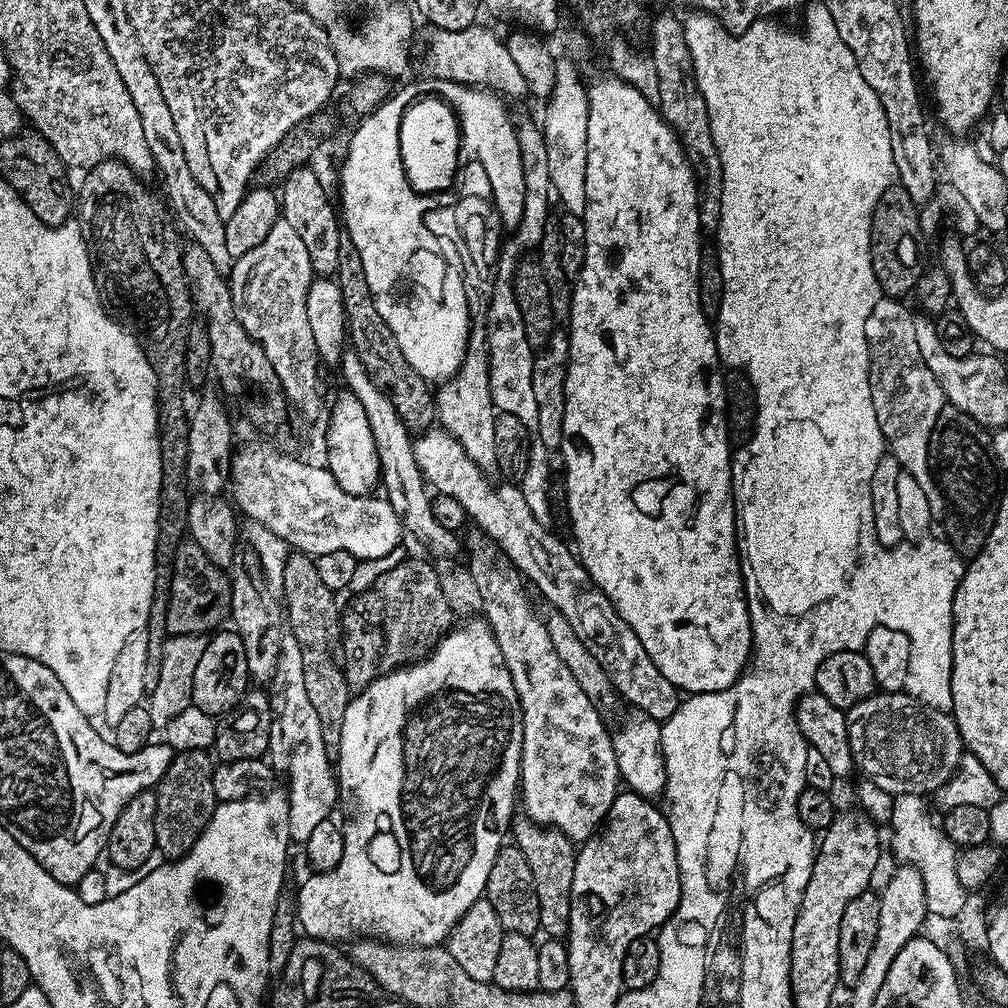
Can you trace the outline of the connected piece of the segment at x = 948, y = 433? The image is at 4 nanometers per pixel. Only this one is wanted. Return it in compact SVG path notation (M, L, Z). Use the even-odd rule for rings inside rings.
M945 403L934 422L934 430L928 435L928 463L936 487L944 495L943 535L959 556L976 556L994 526L1002 491L1002 472L992 449L991 435L970 414Z

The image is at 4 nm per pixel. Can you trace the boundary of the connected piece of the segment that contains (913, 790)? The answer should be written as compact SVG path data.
M882 692L868 696L846 712L846 734L850 742L853 765L860 768L859 775L874 782L892 797L914 794L927 797L937 790L952 776L965 755L964 740L956 725L956 719L947 711L940 711L930 705L916 701L912 696L902 692Z

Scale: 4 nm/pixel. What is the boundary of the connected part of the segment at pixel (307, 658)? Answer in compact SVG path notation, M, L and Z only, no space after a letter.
M293 551L286 558L279 587L284 591L282 608L286 613L287 631L298 642L298 650L302 650L302 679L306 682L306 698L310 698L318 713L322 742L330 750L339 749L350 689L334 651L342 635L342 612L336 609L337 597L323 584L315 559L303 552Z

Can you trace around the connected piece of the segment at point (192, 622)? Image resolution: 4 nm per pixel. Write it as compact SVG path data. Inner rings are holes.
M185 538L174 558L172 593L166 614L168 635L195 636L207 633L207 628L219 629L223 625L220 623L229 619L231 611L232 585L225 569L214 566L214 562L206 558L202 546L195 544L191 538Z

